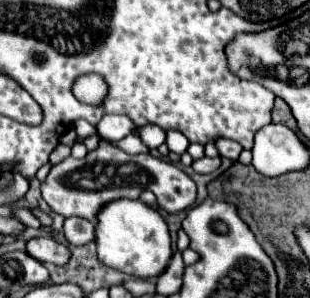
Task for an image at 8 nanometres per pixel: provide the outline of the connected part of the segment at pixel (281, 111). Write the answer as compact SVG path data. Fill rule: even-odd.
M275 99L275 107L271 111L271 119L285 119L287 115L293 115L289 105L283 99Z

